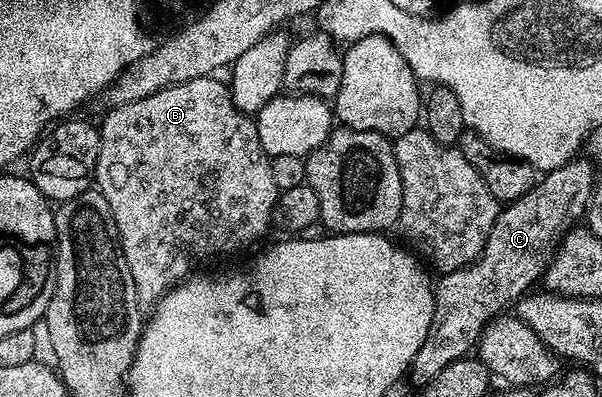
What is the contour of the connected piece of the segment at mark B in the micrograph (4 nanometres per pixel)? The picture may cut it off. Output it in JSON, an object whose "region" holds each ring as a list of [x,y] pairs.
{"region":[[[210,76],[189,80],[187,83],[175,83],[153,92],[153,96],[110,107],[106,111],[108,114],[103,118],[103,126],[98,127],[99,155],[93,175],[93,186],[101,196],[105,196],[113,212],[113,220],[117,220],[117,232],[121,236],[125,264],[129,264],[129,272],[133,275],[133,288],[137,288],[137,300],[143,308],[154,307],[174,286],[184,281],[192,273],[191,265],[194,262],[199,262],[202,258],[215,258],[218,254],[235,254],[238,250],[253,245],[266,230],[272,229],[271,213],[281,193],[273,180],[272,157],[261,148],[254,117],[243,114],[235,107],[228,83],[218,82],[217,79],[219,78]]]}

